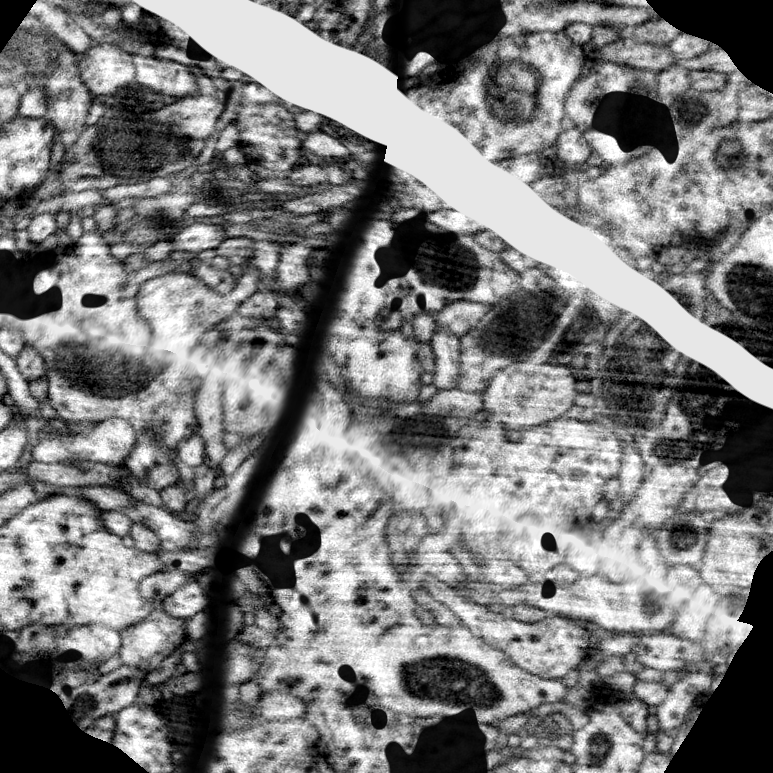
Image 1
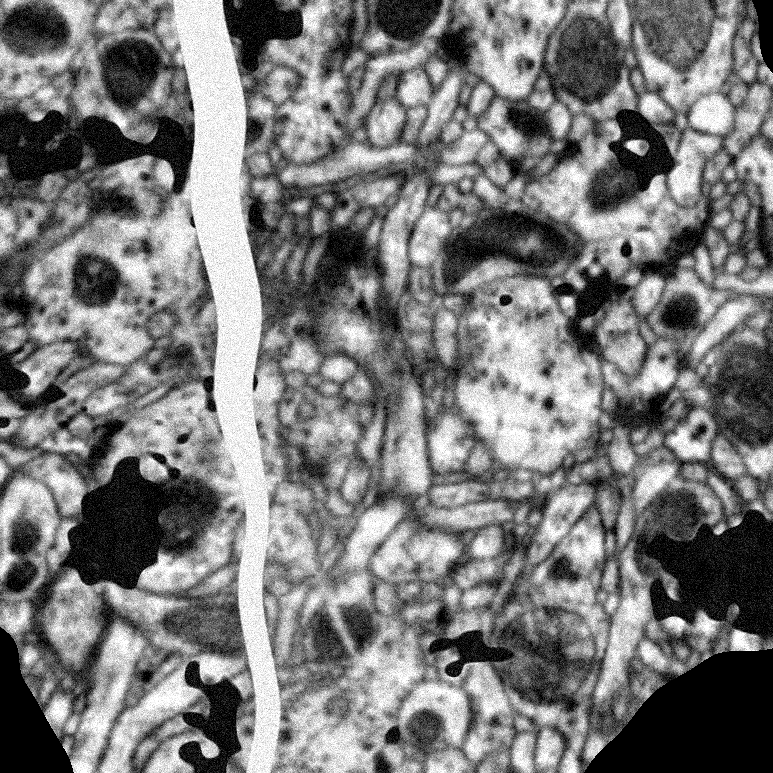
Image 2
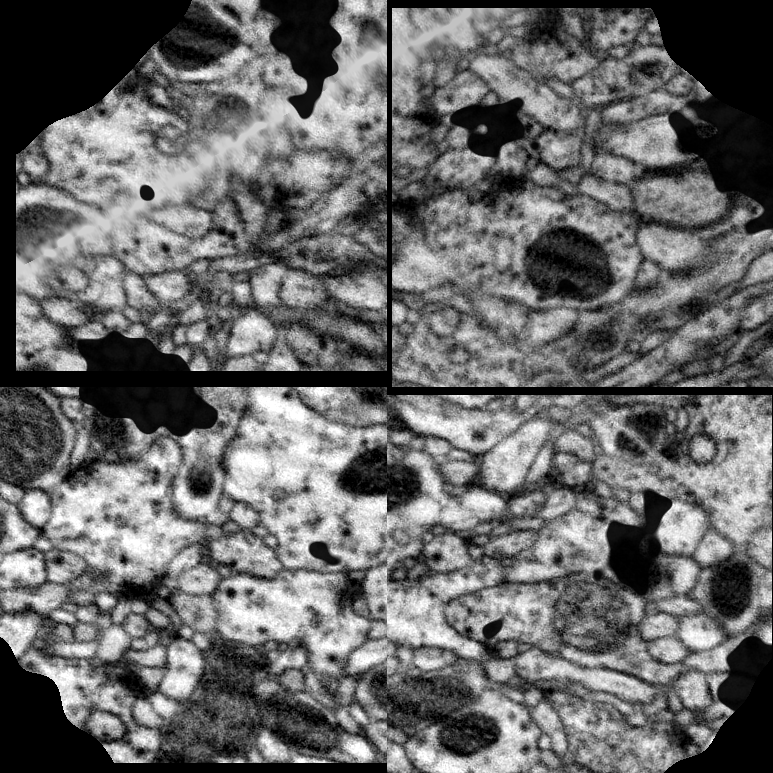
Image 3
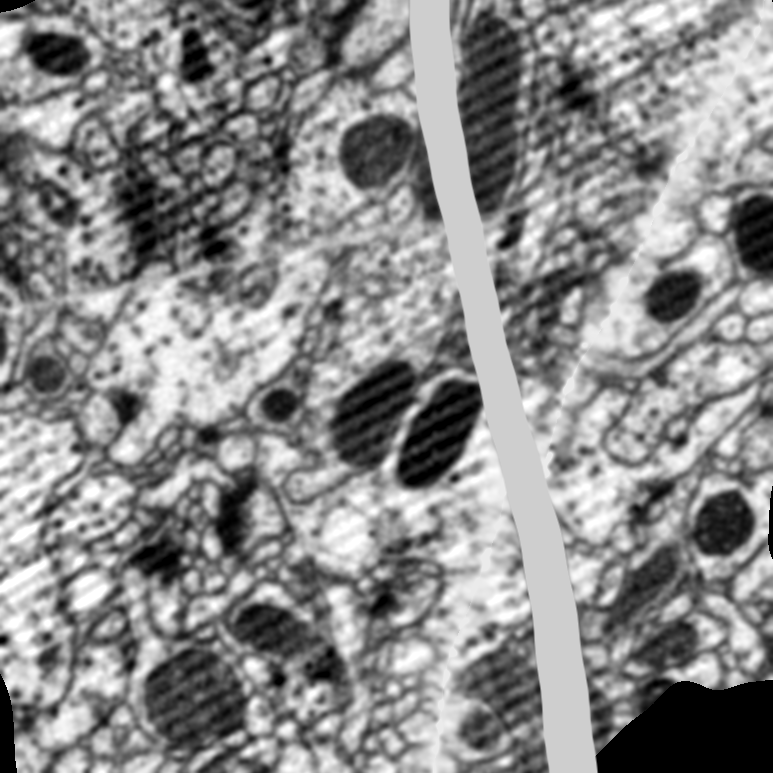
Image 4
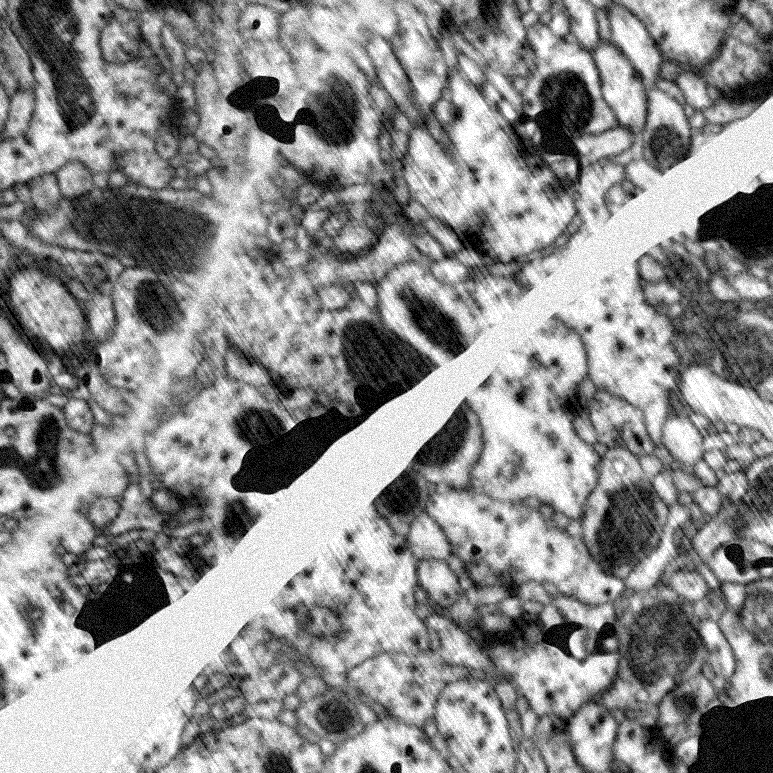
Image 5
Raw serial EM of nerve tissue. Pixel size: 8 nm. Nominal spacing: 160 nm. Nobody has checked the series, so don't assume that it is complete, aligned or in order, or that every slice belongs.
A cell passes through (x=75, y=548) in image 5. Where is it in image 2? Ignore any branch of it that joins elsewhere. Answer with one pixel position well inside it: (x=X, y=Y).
(x=35, y=373)

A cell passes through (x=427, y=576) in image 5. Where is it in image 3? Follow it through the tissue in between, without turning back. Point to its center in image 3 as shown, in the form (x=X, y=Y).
(x=169, y=286)

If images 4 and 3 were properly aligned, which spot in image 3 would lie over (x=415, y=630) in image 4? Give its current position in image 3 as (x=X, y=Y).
(x=209, y=570)

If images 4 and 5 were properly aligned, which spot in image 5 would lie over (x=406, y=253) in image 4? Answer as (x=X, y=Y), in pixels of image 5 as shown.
(x=241, y=313)

